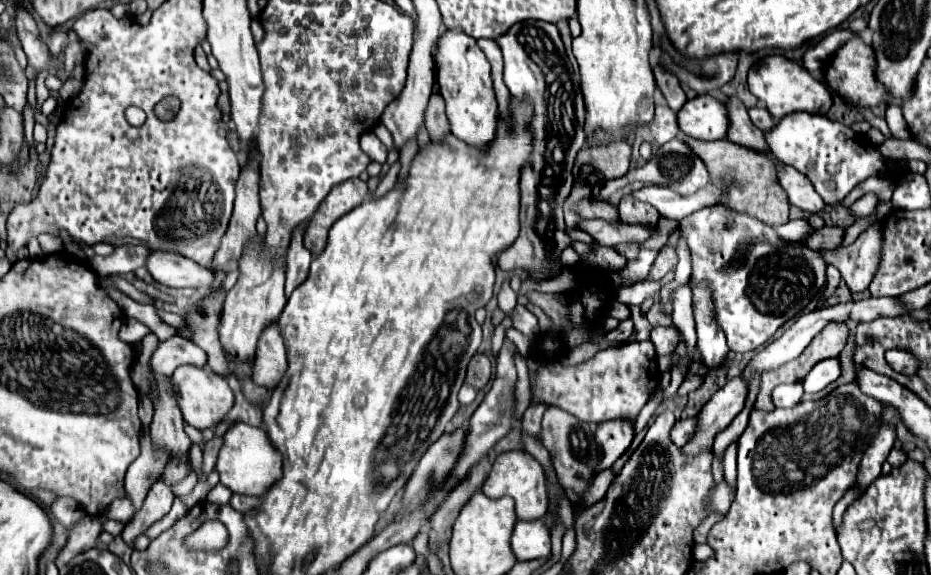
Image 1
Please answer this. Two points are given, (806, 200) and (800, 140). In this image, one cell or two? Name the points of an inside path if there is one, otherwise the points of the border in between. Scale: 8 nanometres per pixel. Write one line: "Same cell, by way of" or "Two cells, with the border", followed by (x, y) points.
Two cells, with the border (774, 158), (782, 163), (794, 166), (799, 172), (805, 174), (811, 181), (811, 184), (813, 184), (817, 194), (821, 196), (826, 204)

